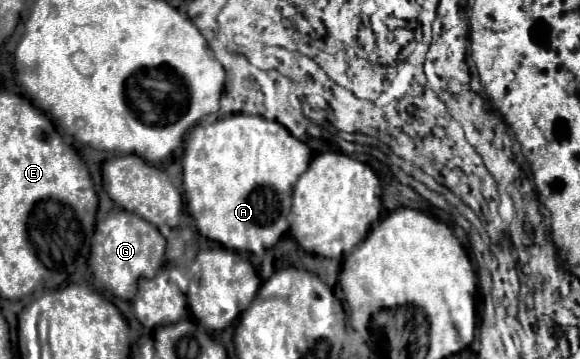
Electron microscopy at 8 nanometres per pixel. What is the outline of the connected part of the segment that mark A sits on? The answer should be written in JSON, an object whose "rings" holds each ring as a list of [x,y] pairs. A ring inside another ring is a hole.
{"rings":[[[229,115],[229,117],[223,117],[223,119],[217,119],[215,123],[211,125],[195,125],[189,133],[189,139],[187,139],[187,145],[185,145],[185,155],[183,155],[183,189],[185,189],[185,199],[187,199],[187,211],[189,215],[195,219],[195,225],[199,229],[199,233],[207,239],[213,239],[213,241],[219,241],[221,245],[229,247],[229,249],[235,249],[235,251],[247,251],[247,253],[253,253],[253,255],[263,255],[267,253],[273,245],[279,243],[279,239],[283,237],[283,233],[289,229],[289,211],[291,211],[291,193],[293,193],[293,185],[295,181],[299,179],[299,175],[307,169],[311,161],[311,149],[301,143],[299,139],[295,139],[283,125],[279,125],[277,121],[269,121],[265,117],[259,117],[259,115]]]}

